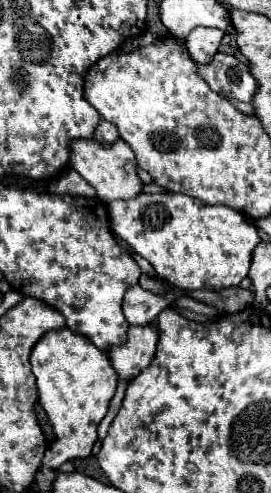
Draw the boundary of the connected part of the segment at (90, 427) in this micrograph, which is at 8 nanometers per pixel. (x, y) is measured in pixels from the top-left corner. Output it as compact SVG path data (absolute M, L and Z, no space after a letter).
M61 328L61 330L51 330L39 338L39 342L31 350L31 368L37 378L39 402L41 402L43 410L47 412L49 424L53 426L53 432L57 436L57 440L47 448L45 456L43 456L43 466L57 470L73 458L87 458L97 440L97 426L103 420L103 416L107 414L109 402L117 388L117 374L111 368L109 356L105 352L93 348L93 344L89 344L89 340L85 340L85 336L73 336L73 332L69 332L67 328Z

